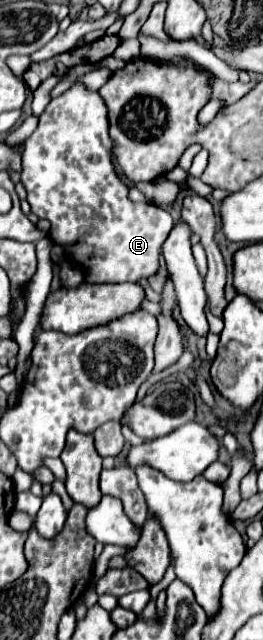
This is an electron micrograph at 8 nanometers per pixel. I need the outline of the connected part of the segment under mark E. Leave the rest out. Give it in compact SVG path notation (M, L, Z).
M75 82L65 94L61 94L59 98L51 100L45 108L45 112L39 116L39 126L35 128L35 132L25 140L23 144L23 172L21 172L21 184L27 190L27 202L31 206L31 212L37 214L39 218L47 218L51 222L51 240L61 244L63 248L71 250L71 258L77 264L83 264L85 270L85 280L87 282L137 282L139 278L149 278L157 272L159 266L159 254L161 254L161 244L165 242L165 238L169 236L171 228L173 228L173 218L169 216L169 212L165 212L159 206L151 206L147 202L137 202L133 204L127 198L129 188L121 182L121 178L115 174L113 162L111 162L111 150L113 150L113 142L109 138L109 120L107 120L107 106L103 102L103 98L99 96L99 92L91 92L85 84Z

